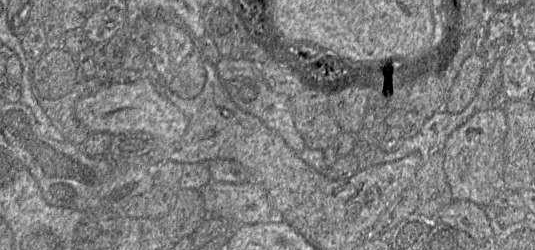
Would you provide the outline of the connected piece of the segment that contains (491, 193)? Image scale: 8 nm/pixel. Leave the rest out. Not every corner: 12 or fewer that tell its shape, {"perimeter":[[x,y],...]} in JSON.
{"perimeter":[[474,113],[448,137],[453,200],[491,204],[504,187],[507,117]]}

